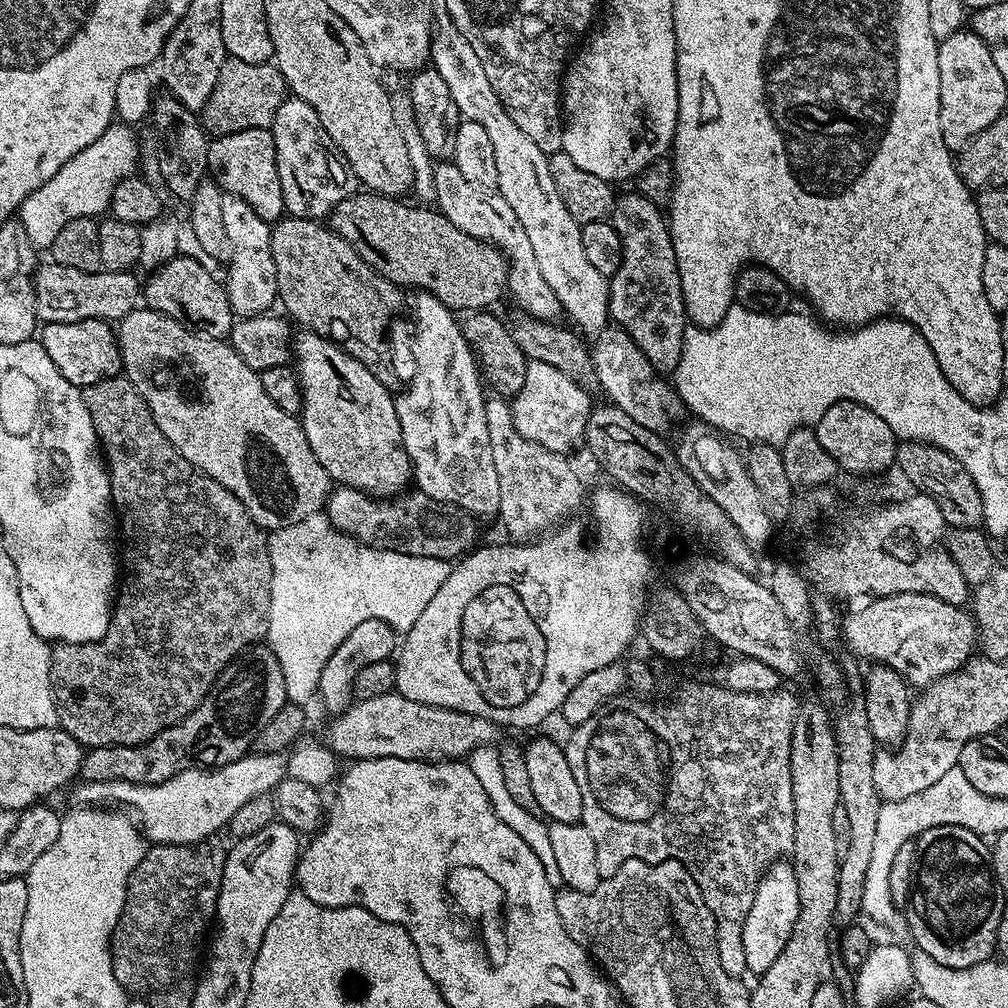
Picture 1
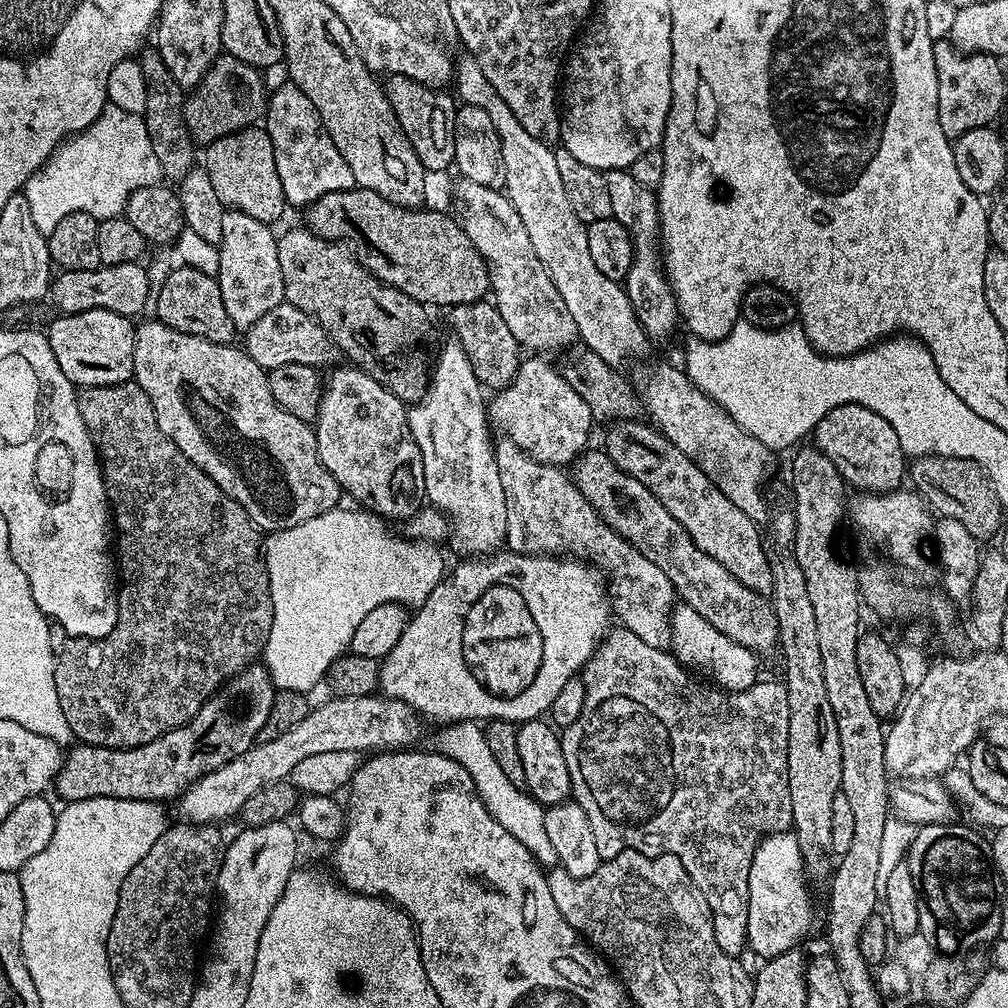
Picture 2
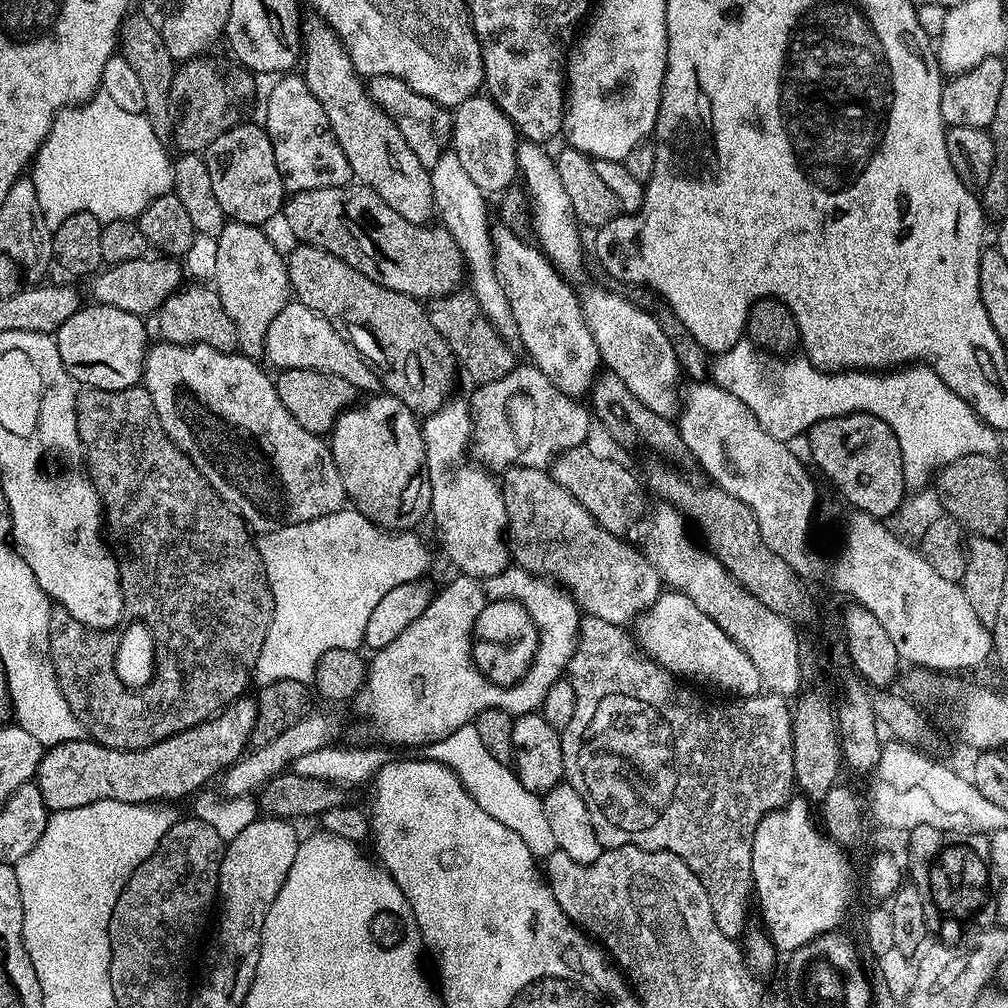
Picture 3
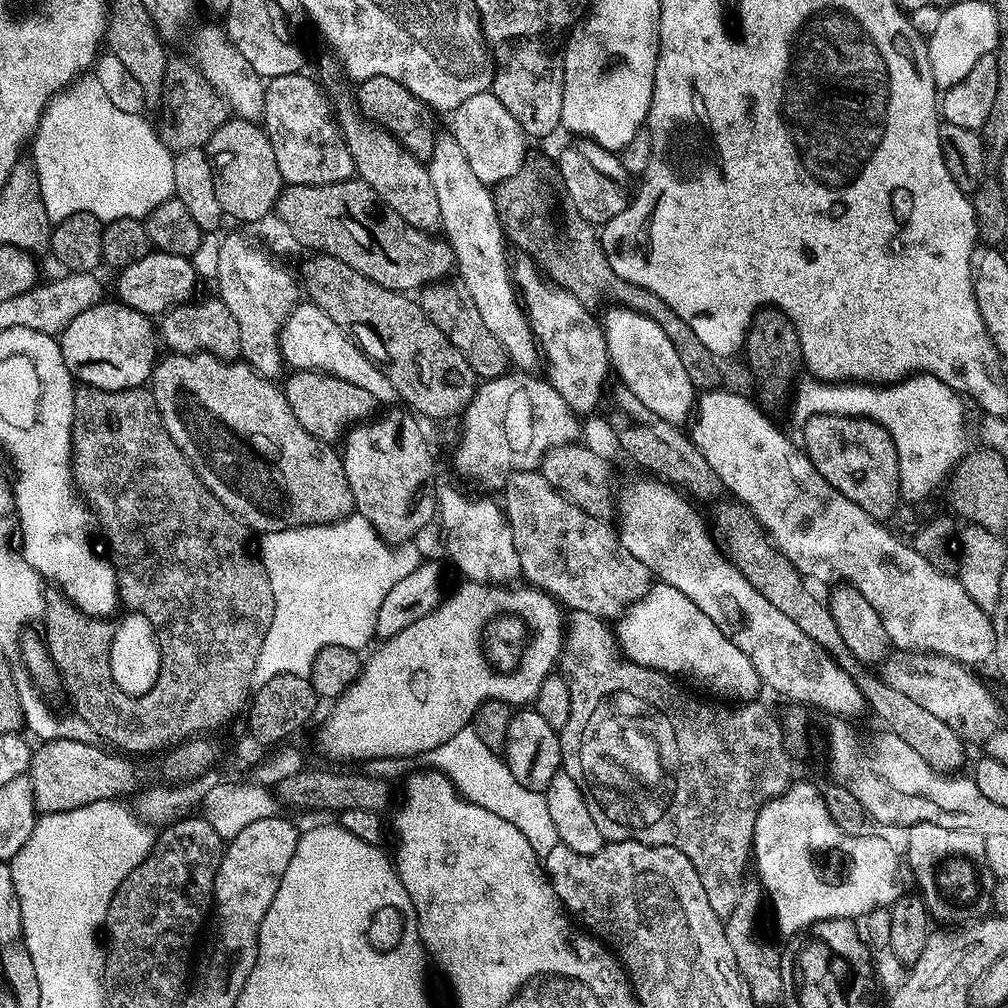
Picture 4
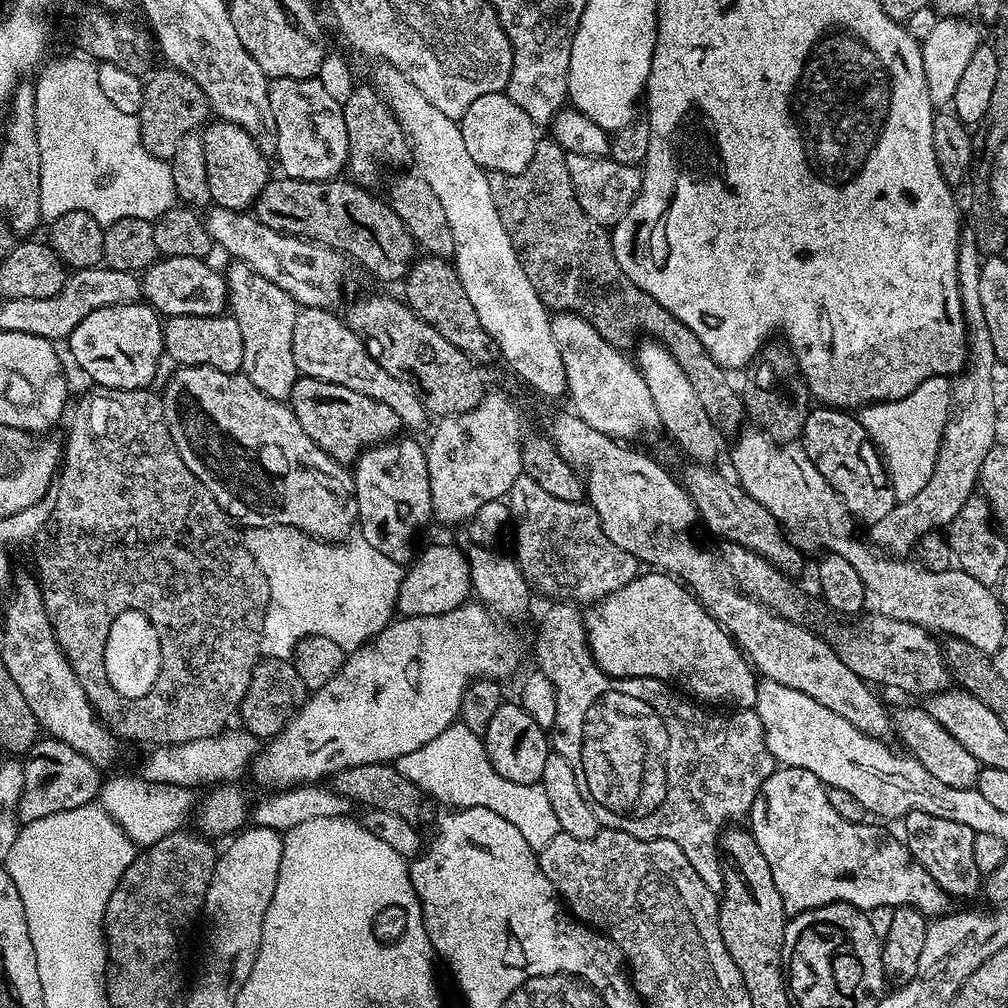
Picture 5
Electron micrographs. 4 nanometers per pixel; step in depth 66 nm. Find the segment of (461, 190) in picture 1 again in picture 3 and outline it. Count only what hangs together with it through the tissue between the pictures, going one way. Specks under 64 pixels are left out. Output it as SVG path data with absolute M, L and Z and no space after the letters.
M500 222L492 228L492 250L496 257L496 273L500 279L500 285L504 288L506 298L510 302L512 317L516 323L516 330L520 342L524 342L528 350L531 363L558 386L568 396L580 398L580 395L587 393L592 387L593 380L596 379L602 368L602 361L599 352L598 342L595 341L595 334L587 325L587 319L583 316L580 308L580 300L577 291L572 290L567 284L565 277L557 271L552 261L536 247L533 243L527 244L520 237L521 233L517 229L509 228L507 224Z

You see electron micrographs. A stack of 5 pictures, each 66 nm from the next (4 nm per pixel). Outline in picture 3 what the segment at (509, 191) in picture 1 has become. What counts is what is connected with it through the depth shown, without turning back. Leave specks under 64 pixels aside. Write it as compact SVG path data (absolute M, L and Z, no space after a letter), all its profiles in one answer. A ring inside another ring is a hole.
M521 141L517 148L518 174L521 178L523 189L527 194L530 207L530 220L532 227L538 236L537 243L541 251L557 271L562 274L578 271L584 260L582 252L581 227L573 213L573 206L570 205L570 198L563 189L562 180L558 175L555 159L545 151L543 145L532 141ZM600 286L581 289L578 297L583 316L598 342L603 365L621 378L644 406L659 416L671 417L680 404L680 394L675 387L682 378L682 369L655 315L646 314L622 295Z

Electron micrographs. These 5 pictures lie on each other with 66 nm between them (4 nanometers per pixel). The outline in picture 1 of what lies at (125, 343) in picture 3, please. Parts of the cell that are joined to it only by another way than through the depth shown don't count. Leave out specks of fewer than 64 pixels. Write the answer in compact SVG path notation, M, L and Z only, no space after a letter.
M83 320L82 322L54 322L39 329L40 345L50 354L50 362L58 366L62 378L74 387L84 389L87 384L121 375L120 347L116 341L113 325L106 320Z

